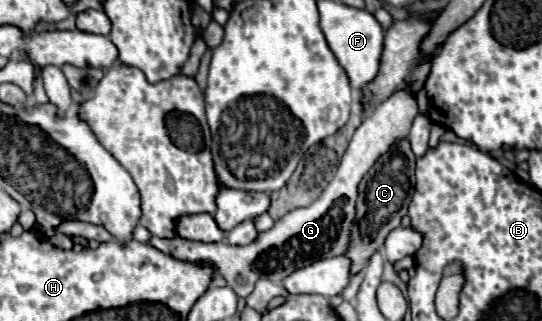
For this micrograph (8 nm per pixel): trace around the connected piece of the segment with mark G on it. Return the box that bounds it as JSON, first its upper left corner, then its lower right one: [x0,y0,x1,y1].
[151,88,419,298]

